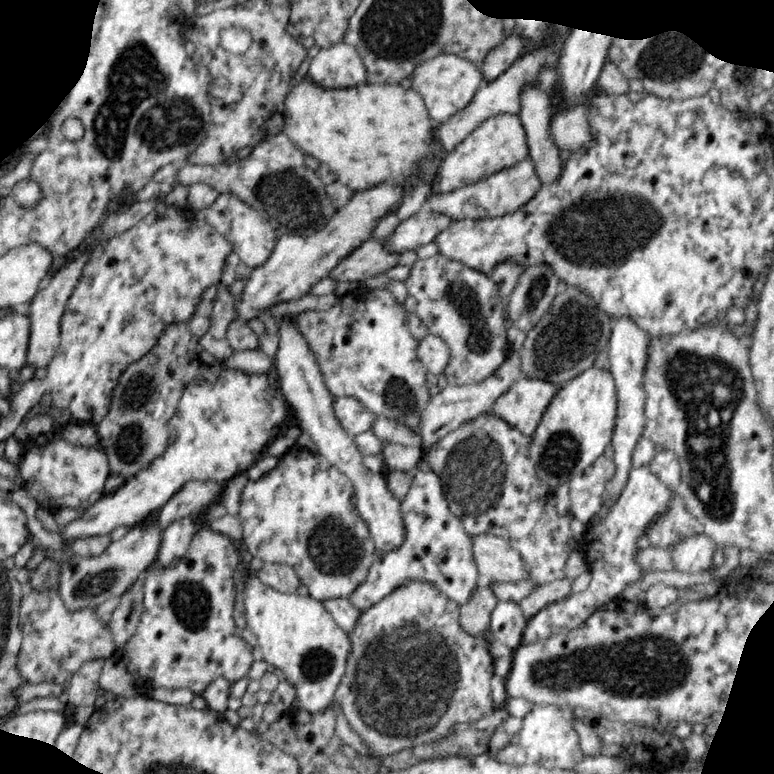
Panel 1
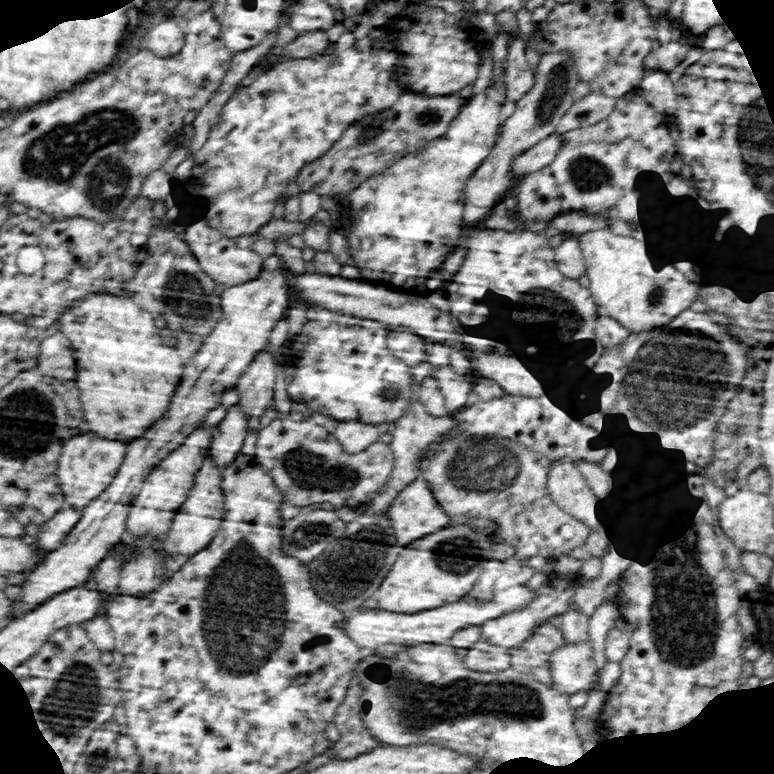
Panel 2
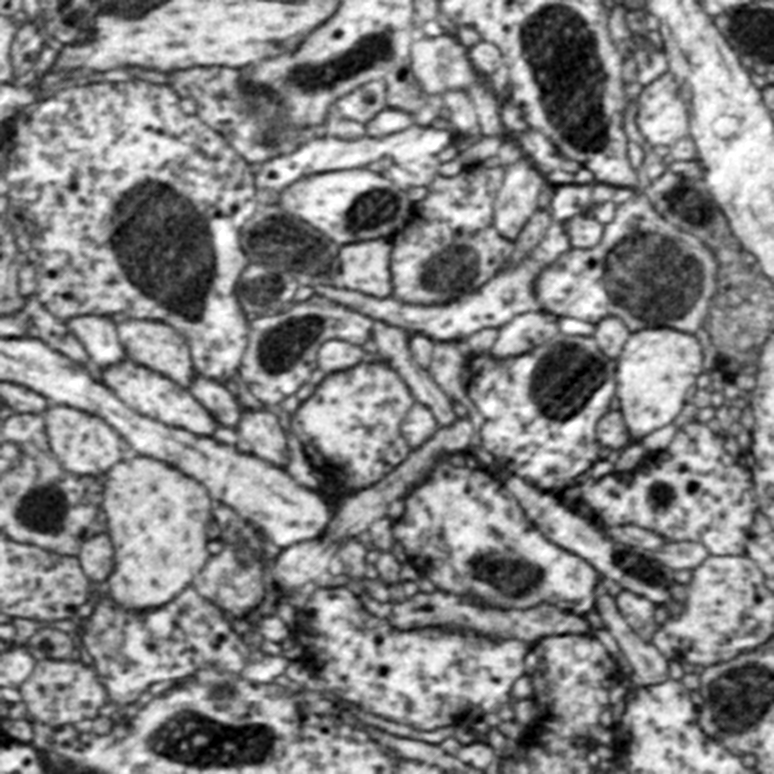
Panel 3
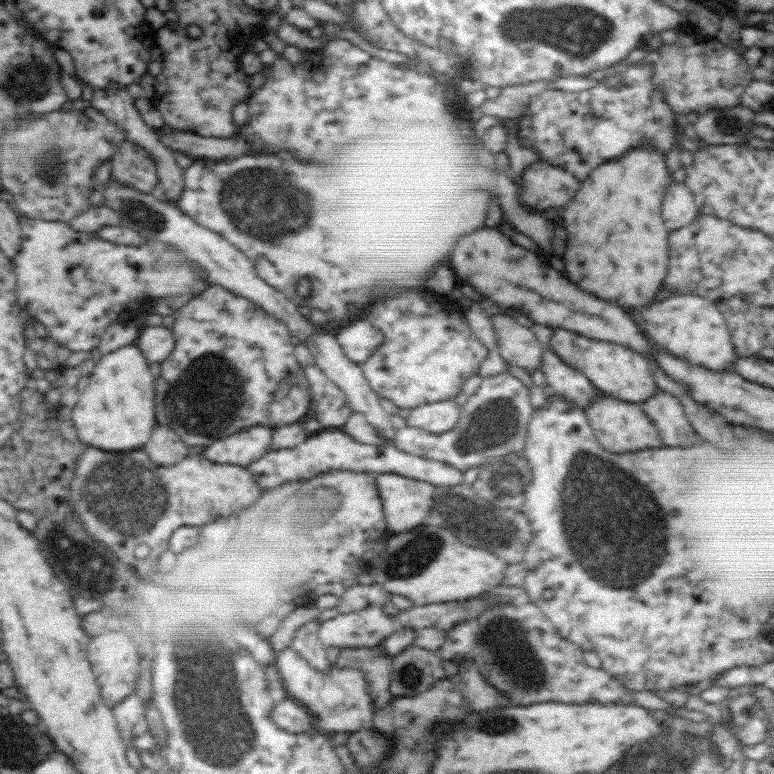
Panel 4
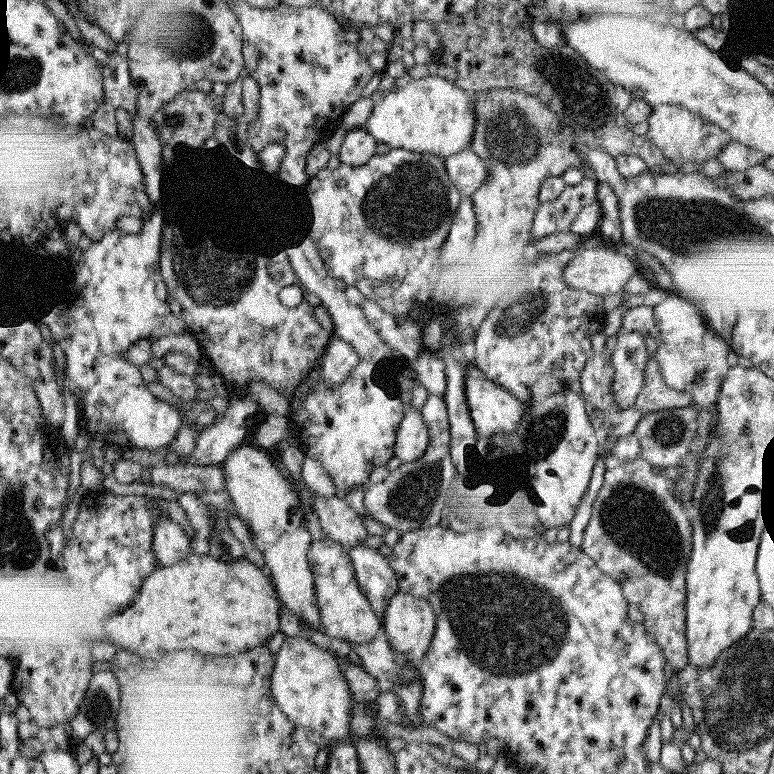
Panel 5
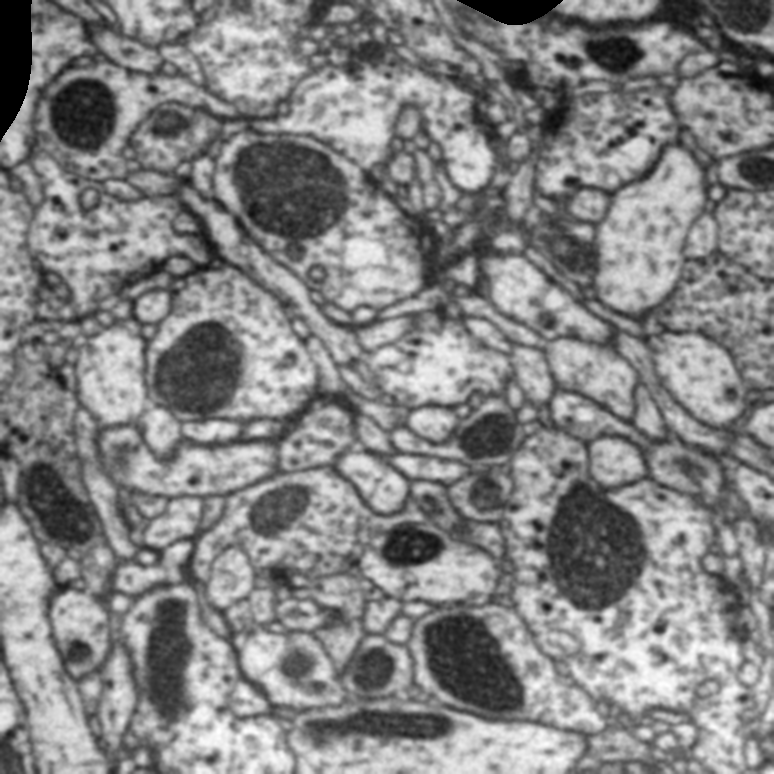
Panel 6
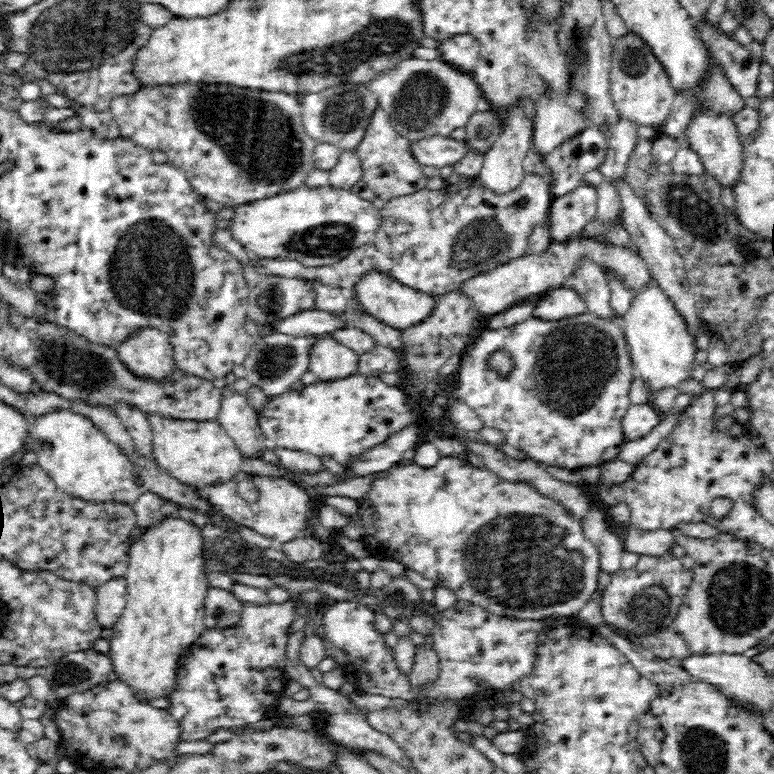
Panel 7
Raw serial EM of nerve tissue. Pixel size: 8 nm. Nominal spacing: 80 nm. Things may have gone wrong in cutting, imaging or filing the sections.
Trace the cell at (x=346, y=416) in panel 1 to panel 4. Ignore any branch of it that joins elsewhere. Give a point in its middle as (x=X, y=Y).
(x=357, y=340)

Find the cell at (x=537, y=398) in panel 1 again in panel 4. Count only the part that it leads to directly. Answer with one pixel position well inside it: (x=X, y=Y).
(x=407, y=504)

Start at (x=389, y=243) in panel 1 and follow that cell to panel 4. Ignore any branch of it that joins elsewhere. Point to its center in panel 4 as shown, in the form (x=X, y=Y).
(x=566, y=382)

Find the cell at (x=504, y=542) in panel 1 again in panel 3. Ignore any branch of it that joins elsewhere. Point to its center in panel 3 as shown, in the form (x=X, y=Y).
(x=517, y=200)

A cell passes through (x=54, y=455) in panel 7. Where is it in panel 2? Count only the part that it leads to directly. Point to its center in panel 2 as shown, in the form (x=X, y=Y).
(x=81, y=485)

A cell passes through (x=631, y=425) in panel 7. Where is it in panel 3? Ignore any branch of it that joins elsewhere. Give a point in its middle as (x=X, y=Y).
(x=612, y=431)

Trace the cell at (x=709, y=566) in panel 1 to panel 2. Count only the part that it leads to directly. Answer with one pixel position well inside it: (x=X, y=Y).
(x=574, y=670)

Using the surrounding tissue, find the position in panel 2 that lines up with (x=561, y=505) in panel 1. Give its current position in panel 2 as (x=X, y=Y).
(x=517, y=552)

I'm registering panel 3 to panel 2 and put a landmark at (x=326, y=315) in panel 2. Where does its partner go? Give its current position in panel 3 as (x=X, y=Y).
(x=363, y=477)

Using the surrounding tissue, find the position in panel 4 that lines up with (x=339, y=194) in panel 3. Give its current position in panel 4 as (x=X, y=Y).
(x=438, y=579)

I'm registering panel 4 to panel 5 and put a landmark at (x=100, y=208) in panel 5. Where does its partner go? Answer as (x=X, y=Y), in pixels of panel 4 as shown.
(x=230, y=88)

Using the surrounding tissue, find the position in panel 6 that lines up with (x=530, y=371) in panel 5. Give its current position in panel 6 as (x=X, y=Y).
(x=342, y=525)

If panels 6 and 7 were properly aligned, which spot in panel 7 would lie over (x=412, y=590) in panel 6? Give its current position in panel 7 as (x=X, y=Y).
(x=321, y=193)

